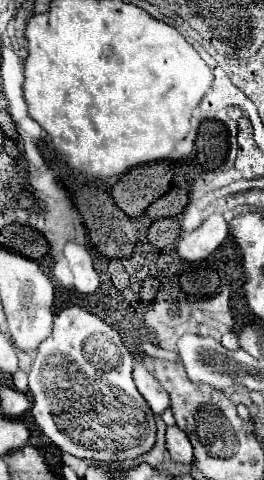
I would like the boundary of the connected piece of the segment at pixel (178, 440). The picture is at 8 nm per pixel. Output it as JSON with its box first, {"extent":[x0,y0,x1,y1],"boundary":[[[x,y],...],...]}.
{"extent":[166,426,194,464],"boundary":[[[168,426],[168,430],[166,430],[166,448],[168,448],[172,460],[182,462],[182,464],[192,464],[194,448],[192,448],[188,436],[178,426]]]}

